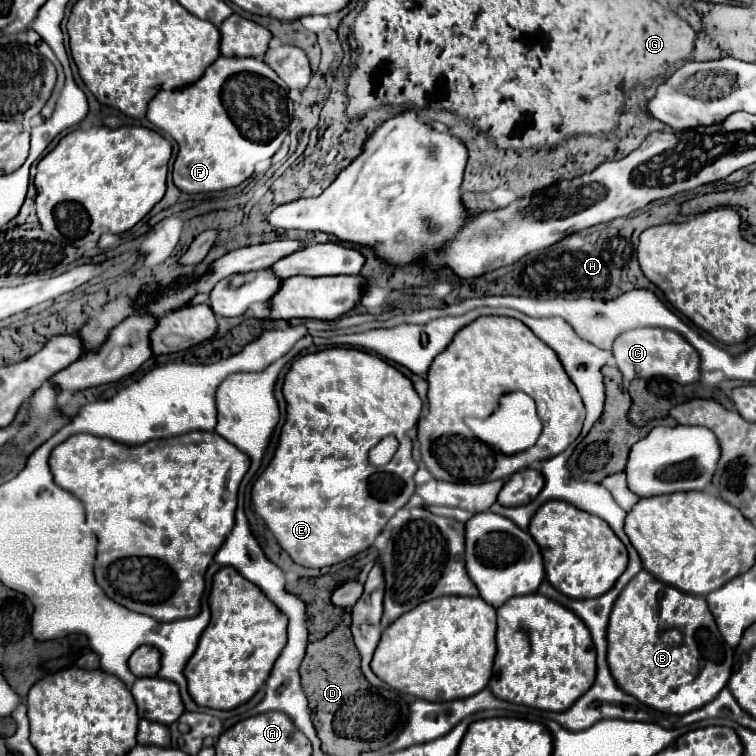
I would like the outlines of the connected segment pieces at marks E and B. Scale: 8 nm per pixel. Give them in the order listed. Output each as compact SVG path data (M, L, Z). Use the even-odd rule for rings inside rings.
M332 347L296 359L284 379L284 399L288 403L286 423L274 459L252 487L254 511L264 519L294 563L308 568L330 567L366 551L414 493L412 477L418 463L412 457L408 429L416 427L420 419L422 399L412 381L384 359L348 347ZM390 433L400 441L392 461L384 467L368 465L366 453ZM390 477L402 485L390 485Z
M648 571L638 573L614 603L608 625L608 665L616 683L644 705L668 715L686 715L710 703L726 685L732 673L734 651L722 641L704 597L688 595L664 585Z

